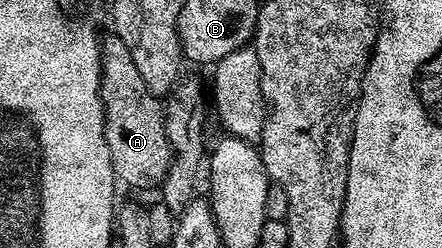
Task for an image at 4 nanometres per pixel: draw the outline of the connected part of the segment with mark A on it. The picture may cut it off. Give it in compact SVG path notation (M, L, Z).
M115 36L105 37L102 42L100 95L104 105L104 135L117 179L136 190L159 187L173 158L164 123L165 107L146 80L142 80L134 65L134 56L130 56L130 48Z

